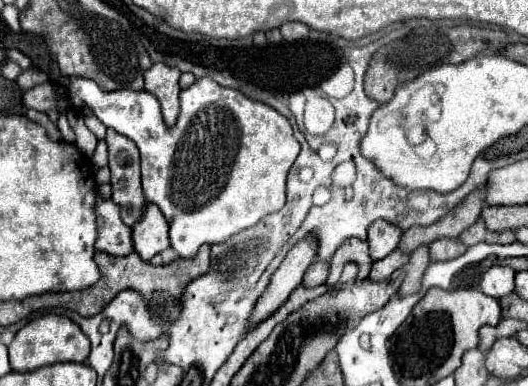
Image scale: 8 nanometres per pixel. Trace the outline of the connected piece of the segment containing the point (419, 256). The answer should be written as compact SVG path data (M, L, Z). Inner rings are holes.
M419 246L417 250L413 250L409 262L397 272L397 274L405 274L405 278L401 282L401 288L399 288L399 294L419 292L423 274L425 274L429 264L431 264L431 260L429 260L429 246Z

